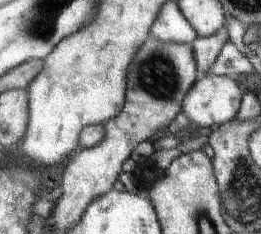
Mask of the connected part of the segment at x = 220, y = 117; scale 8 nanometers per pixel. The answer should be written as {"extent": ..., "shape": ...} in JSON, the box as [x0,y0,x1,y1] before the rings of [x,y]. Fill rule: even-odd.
{"extent":[184,74,243,127],"shape":[[[206,74],[200,77],[184,99],[184,115],[195,127],[222,126],[239,114],[243,94],[229,76]]]}

